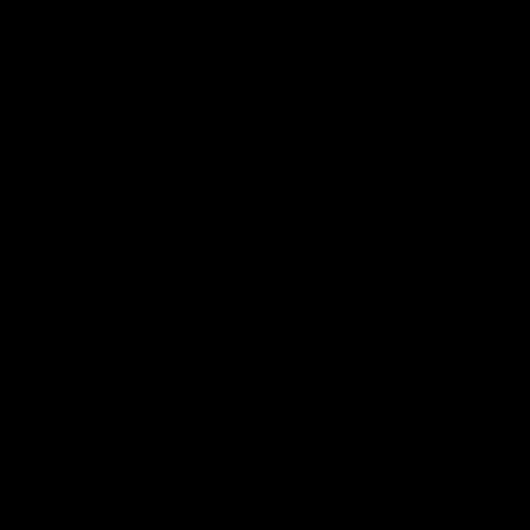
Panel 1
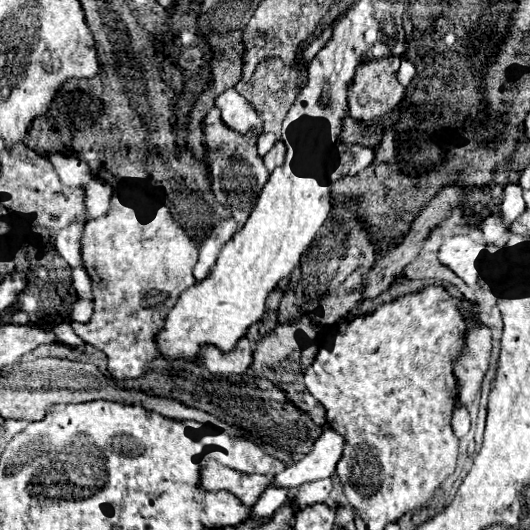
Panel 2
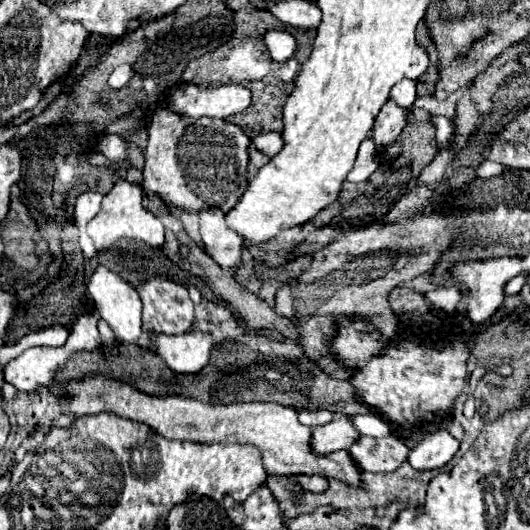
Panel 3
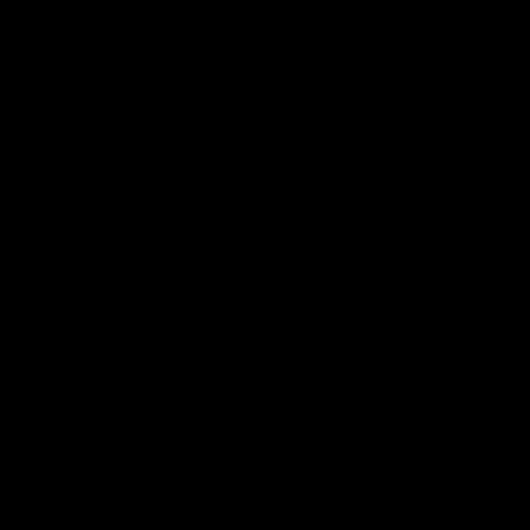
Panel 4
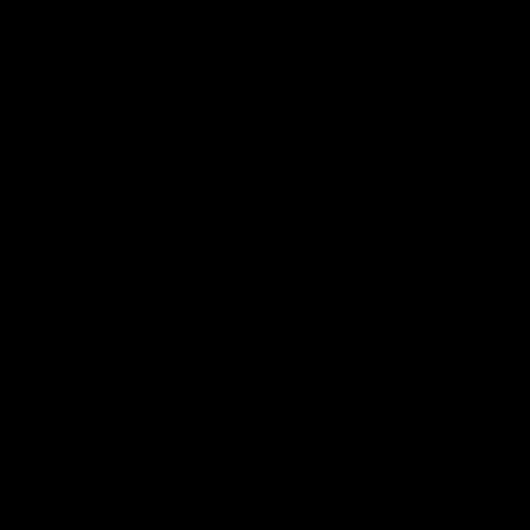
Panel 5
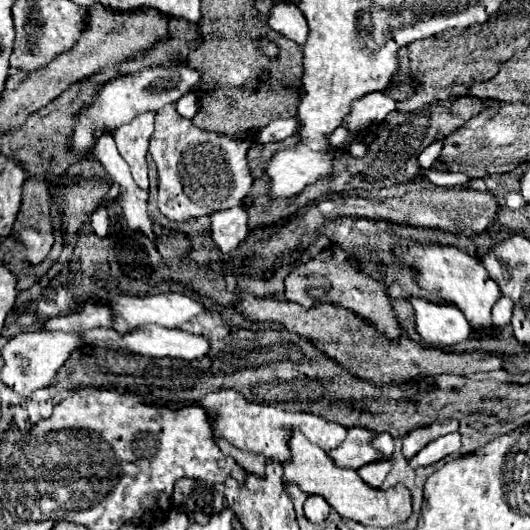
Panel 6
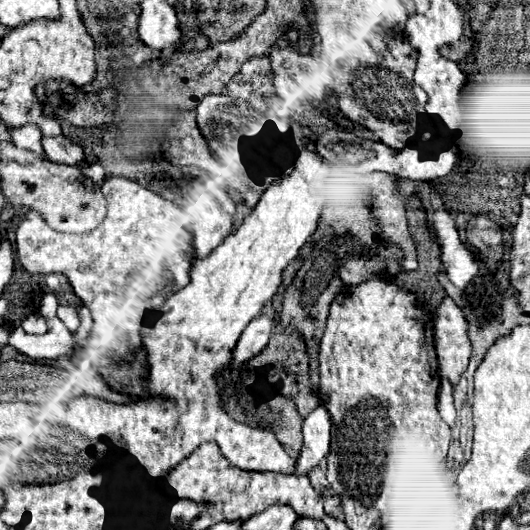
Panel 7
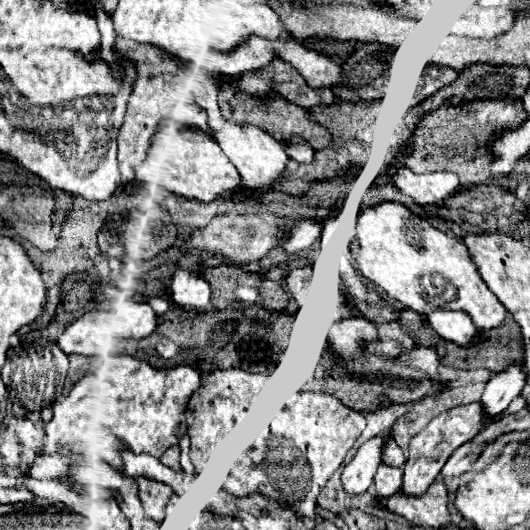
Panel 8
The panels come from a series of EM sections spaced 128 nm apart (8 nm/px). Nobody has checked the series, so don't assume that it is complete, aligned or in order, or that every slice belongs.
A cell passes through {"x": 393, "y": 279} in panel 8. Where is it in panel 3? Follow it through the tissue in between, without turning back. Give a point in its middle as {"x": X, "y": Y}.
{"x": 487, "y": 277}

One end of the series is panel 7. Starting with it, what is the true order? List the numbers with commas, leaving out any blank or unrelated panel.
7, 2, 3, 6, 8

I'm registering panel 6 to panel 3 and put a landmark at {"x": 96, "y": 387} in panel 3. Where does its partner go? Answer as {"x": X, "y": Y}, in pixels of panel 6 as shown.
{"x": 85, "y": 380}

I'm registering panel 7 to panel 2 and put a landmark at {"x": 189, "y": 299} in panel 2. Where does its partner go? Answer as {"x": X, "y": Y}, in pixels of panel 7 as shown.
{"x": 193, "y": 286}

